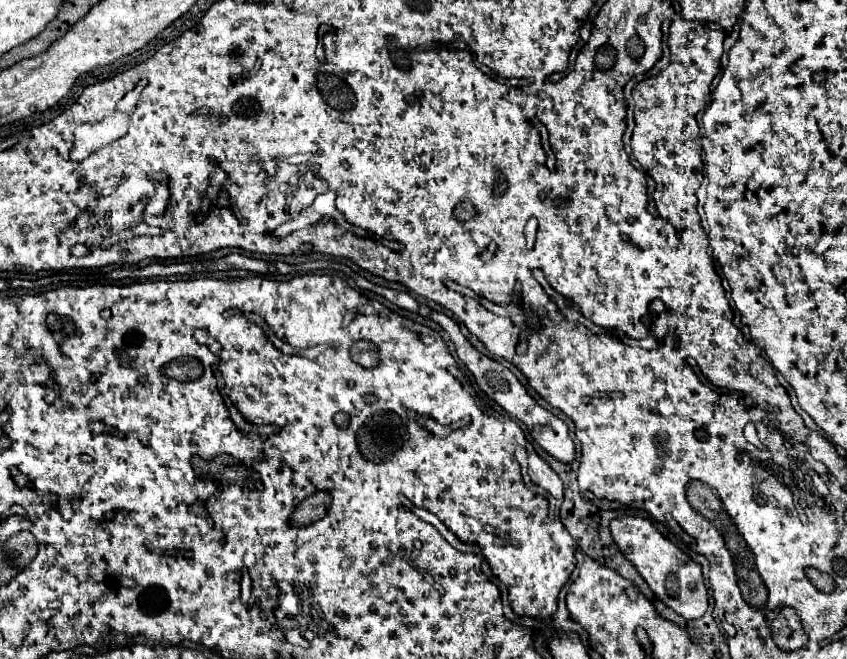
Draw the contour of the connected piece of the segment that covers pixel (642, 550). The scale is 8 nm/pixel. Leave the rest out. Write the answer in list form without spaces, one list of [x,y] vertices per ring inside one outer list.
[[[621,516],[621,518],[615,518],[615,522],[611,524],[613,540],[617,540],[619,550],[623,552],[627,560],[633,562],[637,572],[643,576],[649,588],[659,596],[659,600],[681,616],[701,618],[707,612],[707,604],[709,604],[701,566],[693,562],[675,544],[671,544],[649,520],[637,518],[637,516]]]

